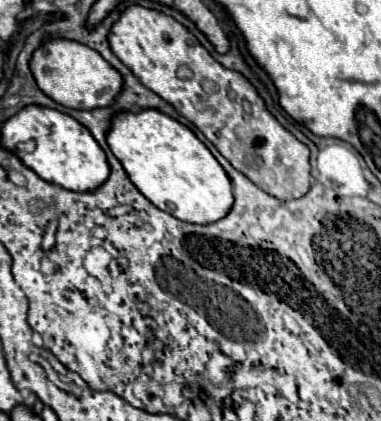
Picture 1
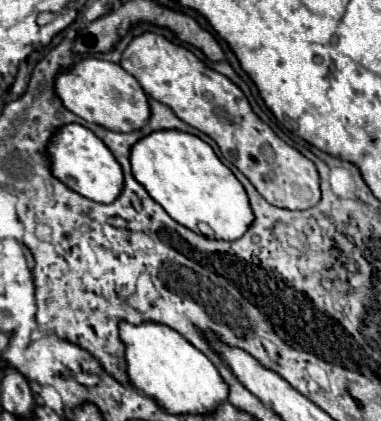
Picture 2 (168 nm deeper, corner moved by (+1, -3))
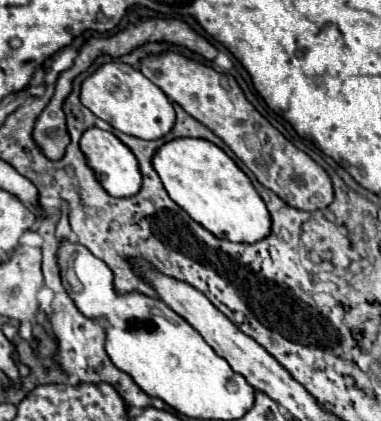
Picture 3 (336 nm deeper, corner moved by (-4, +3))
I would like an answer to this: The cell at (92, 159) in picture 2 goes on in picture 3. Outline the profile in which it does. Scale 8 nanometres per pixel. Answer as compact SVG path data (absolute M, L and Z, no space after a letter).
M91 127L81 135L79 147L87 159L87 165L93 169L97 181L111 197L133 197L141 187L141 173L135 155L129 147L125 147L113 133Z

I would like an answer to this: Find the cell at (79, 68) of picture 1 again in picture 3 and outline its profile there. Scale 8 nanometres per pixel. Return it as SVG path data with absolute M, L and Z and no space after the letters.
M119 61L103 63L93 75L89 75L81 83L79 99L91 113L107 121L111 127L139 139L159 139L175 123L175 111L167 95L141 71Z

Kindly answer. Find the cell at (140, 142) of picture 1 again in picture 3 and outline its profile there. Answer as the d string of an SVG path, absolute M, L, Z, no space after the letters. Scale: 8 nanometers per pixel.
M195 137L167 141L155 151L151 163L169 197L215 237L237 243L255 243L269 235L271 217L263 199L237 163L211 141Z

